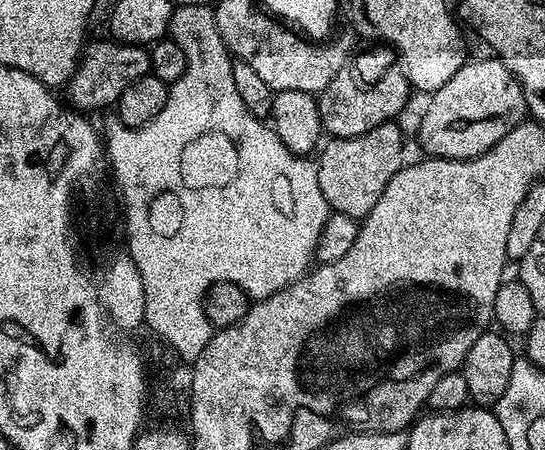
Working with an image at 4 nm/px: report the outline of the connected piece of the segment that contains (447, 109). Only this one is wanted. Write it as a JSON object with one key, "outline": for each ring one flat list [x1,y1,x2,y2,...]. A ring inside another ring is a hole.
{"outline":[[467,59,466,65,429,97,430,105,418,124,418,140,427,157,471,160,484,154,527,119,526,91,503,60]]}

